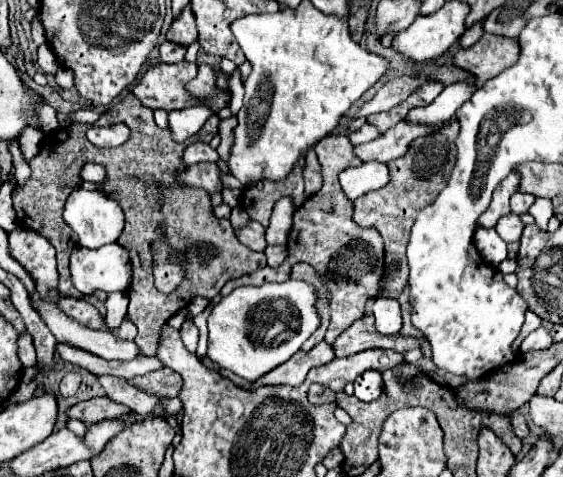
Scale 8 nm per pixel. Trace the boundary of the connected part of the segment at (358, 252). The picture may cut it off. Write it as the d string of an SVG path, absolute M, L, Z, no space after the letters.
M329 136L317 142L315 146L317 158L323 166L323 188L319 194L307 198L297 210L293 220L293 230L289 234L289 254L279 268L263 268L253 274L229 280L221 294L227 296L237 286L255 284L261 286L265 282L285 282L291 276L291 268L297 262L307 262L321 276L321 282L331 292L331 322L325 334L325 340L333 344L337 334L343 334L357 318L365 316L365 304L369 298L377 298L381 292L383 270L385 270L385 246L383 238L375 228L363 228L353 222L353 202L345 198L341 184L337 182L337 174L349 166L359 166L361 160L353 154L353 144L347 136Z

